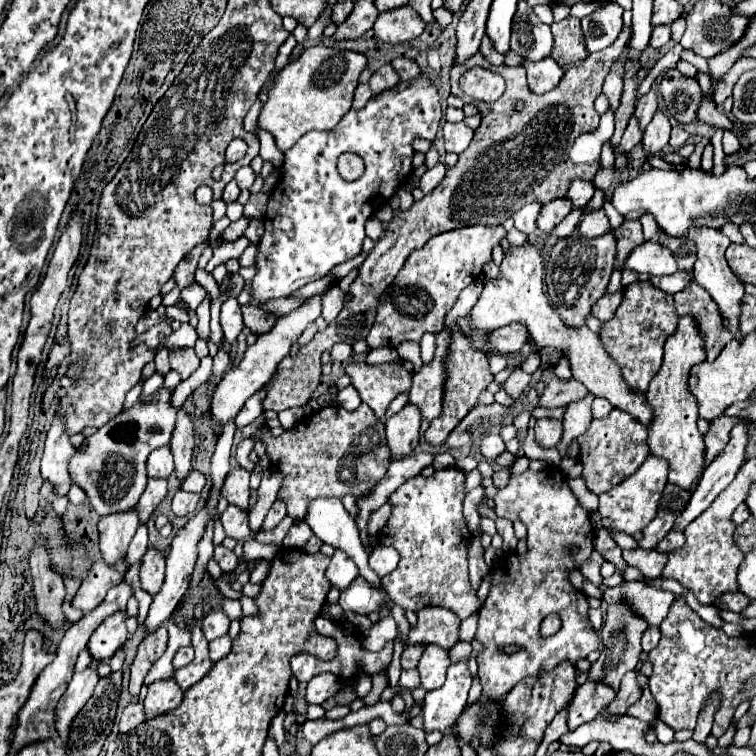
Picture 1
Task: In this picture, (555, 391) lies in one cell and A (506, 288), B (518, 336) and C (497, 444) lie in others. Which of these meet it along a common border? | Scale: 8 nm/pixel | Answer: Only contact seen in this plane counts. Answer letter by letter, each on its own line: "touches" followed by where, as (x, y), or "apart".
A: touches (581, 383)
B: apart
C: apart

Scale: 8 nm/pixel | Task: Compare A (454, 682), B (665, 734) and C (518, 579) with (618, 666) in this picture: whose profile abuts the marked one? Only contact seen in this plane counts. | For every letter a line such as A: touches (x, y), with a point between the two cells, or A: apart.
A: apart
B: apart
C: touches (600, 640)

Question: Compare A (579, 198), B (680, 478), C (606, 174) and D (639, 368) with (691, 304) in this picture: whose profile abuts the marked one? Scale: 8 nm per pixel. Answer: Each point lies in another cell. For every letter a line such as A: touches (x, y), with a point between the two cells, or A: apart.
A: apart
B: touches (700, 330)
C: apart
D: touches (674, 306)

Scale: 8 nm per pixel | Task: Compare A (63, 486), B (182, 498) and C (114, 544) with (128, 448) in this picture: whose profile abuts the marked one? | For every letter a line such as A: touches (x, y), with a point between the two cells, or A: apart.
A: touches (69, 466)
B: apart
C: touches (118, 511)

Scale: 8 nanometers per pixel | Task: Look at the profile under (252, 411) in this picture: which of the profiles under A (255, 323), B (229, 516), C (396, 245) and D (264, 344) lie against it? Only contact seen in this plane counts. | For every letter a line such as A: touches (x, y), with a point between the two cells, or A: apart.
A: apart
B: apart
C: touches (264, 397)
D: touches (247, 399)

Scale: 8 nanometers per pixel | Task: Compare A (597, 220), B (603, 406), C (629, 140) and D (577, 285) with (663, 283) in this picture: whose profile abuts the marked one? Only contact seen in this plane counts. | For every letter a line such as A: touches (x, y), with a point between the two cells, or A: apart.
A: apart
B: apart
C: apart
D: apart

